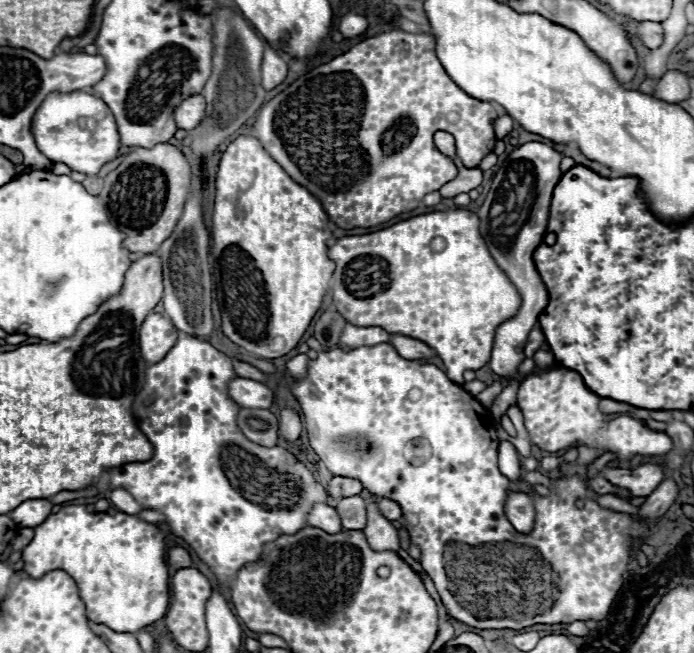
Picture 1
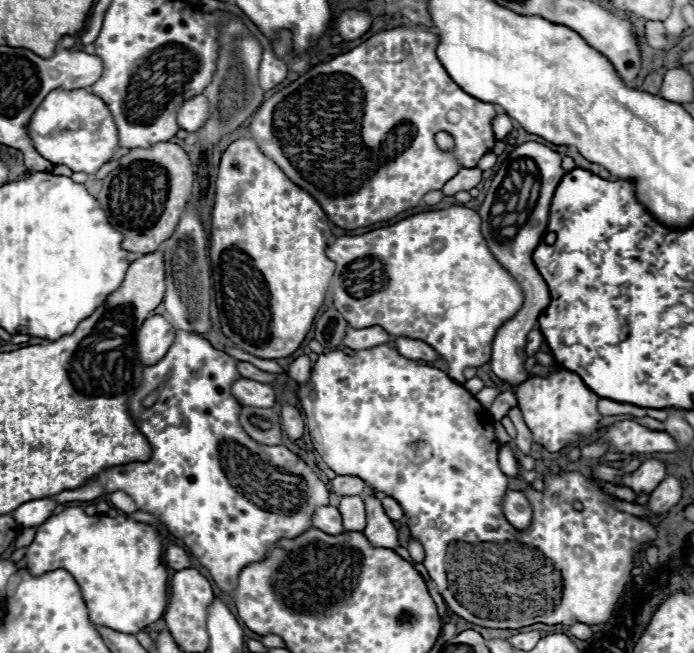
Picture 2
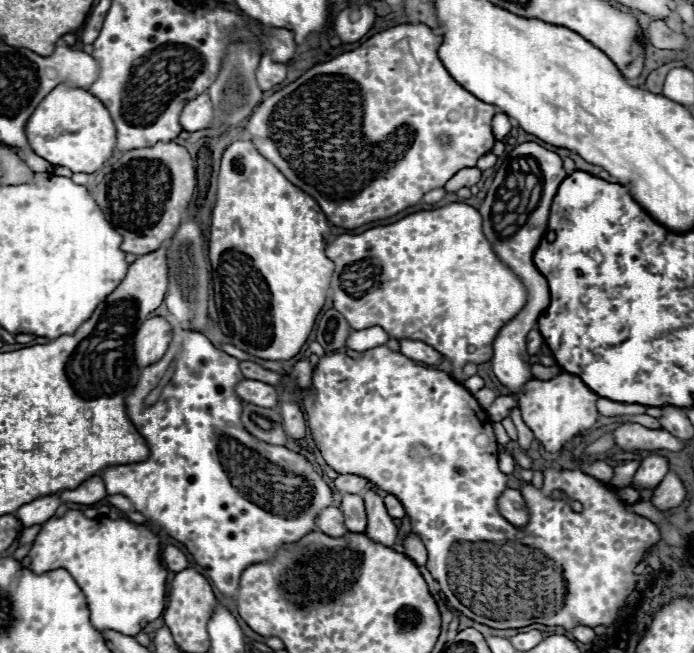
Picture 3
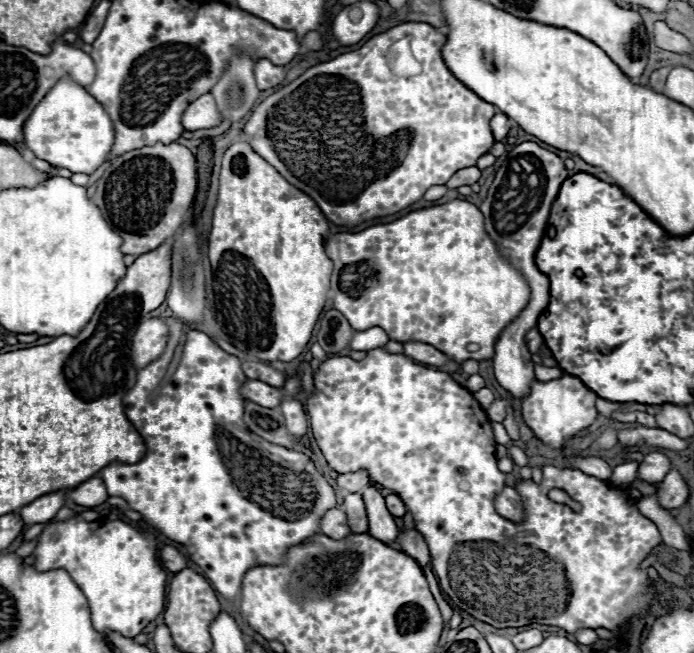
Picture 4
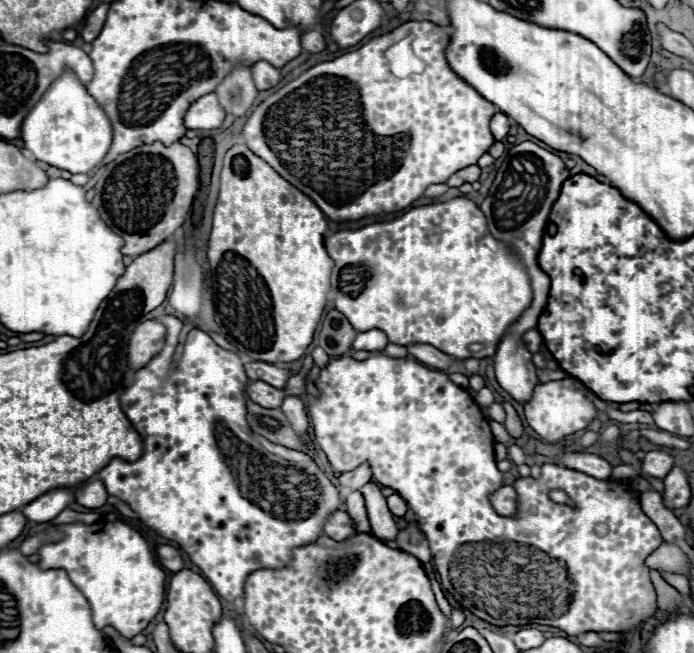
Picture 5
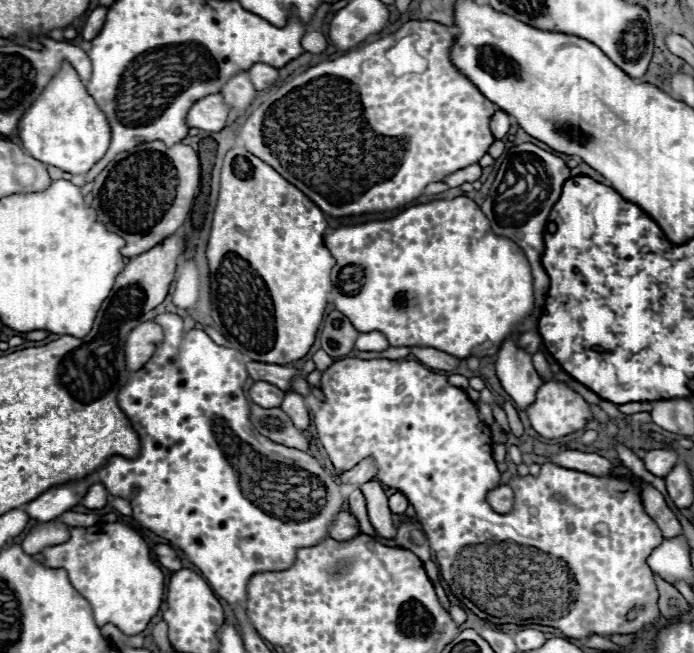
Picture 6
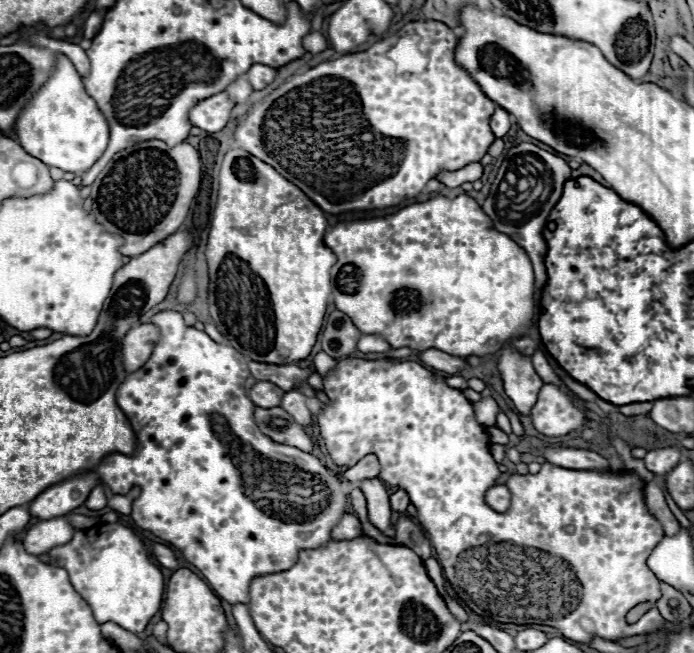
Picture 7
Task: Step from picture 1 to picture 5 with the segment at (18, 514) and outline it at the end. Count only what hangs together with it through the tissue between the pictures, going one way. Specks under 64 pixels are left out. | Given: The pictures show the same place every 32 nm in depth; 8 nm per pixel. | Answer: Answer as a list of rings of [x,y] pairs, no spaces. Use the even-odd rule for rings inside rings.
[[[60,488],[60,490],[50,490],[46,494],[42,494],[40,498],[32,500],[30,504],[26,504],[22,508],[22,514],[26,516],[28,522],[34,524],[42,524],[42,522],[50,522],[52,518],[56,518],[70,502],[74,502],[74,490],[72,488]]]

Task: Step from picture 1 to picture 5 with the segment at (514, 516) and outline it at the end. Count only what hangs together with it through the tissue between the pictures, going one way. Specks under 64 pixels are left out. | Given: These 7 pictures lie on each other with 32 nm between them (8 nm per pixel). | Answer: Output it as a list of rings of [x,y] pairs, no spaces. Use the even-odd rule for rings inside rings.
[[[502,486],[500,490],[496,490],[492,494],[492,506],[502,516],[514,516],[518,512],[518,502],[516,502],[514,488],[512,486]]]

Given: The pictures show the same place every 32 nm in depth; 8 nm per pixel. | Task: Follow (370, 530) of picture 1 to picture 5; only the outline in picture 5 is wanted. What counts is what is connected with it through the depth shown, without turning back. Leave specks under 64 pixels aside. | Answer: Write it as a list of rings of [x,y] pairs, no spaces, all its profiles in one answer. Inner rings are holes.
[[[368,482],[366,486],[360,488],[360,492],[364,494],[364,500],[366,500],[372,536],[378,540],[384,540],[384,542],[394,540],[398,534],[398,528],[396,528],[394,516],[390,514],[388,506],[386,506],[386,498],[380,492],[380,486],[376,482]]]

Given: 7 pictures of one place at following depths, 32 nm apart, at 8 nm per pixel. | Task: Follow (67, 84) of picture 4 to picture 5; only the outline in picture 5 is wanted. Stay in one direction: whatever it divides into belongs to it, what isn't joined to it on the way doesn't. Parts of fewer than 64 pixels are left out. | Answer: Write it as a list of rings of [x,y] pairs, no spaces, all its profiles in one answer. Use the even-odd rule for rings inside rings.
[[[66,70],[52,82],[40,102],[24,118],[22,142],[36,160],[48,162],[50,166],[72,174],[88,174],[104,160],[112,146],[112,124],[76,76]]]

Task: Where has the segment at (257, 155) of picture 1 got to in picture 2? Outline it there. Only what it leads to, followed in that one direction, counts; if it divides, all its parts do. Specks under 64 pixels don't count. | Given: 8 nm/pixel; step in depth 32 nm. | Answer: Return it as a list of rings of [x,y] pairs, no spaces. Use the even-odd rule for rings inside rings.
[[[238,138],[226,148],[216,180],[210,258],[222,332],[238,348],[264,360],[286,358],[300,348],[316,312],[324,302],[330,278],[334,274],[334,262],[326,256],[330,236],[332,232],[328,226],[328,216],[324,214],[320,204],[308,192],[300,190],[300,186],[296,186],[256,146],[256,140]]]

